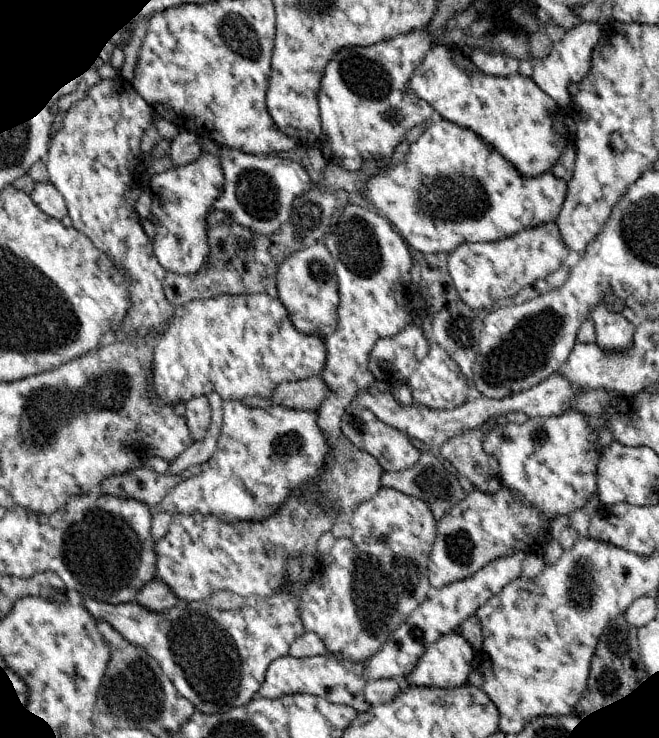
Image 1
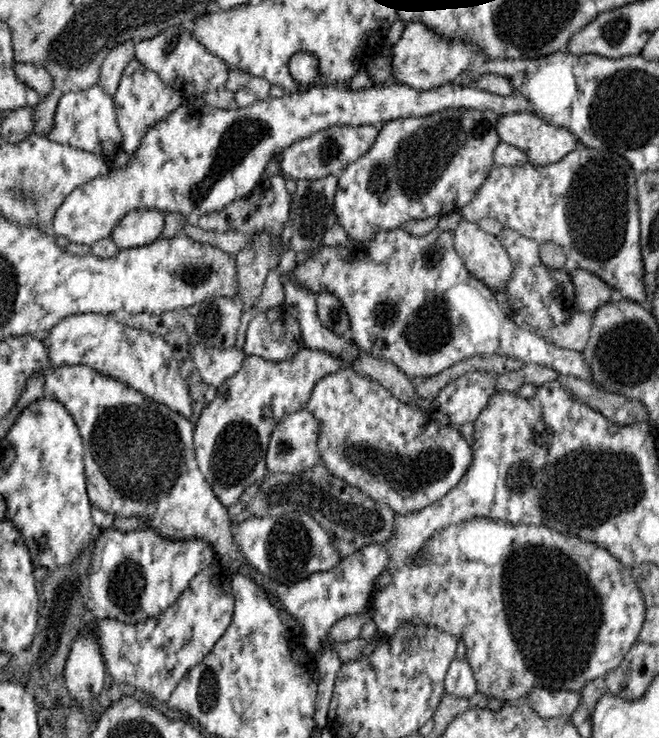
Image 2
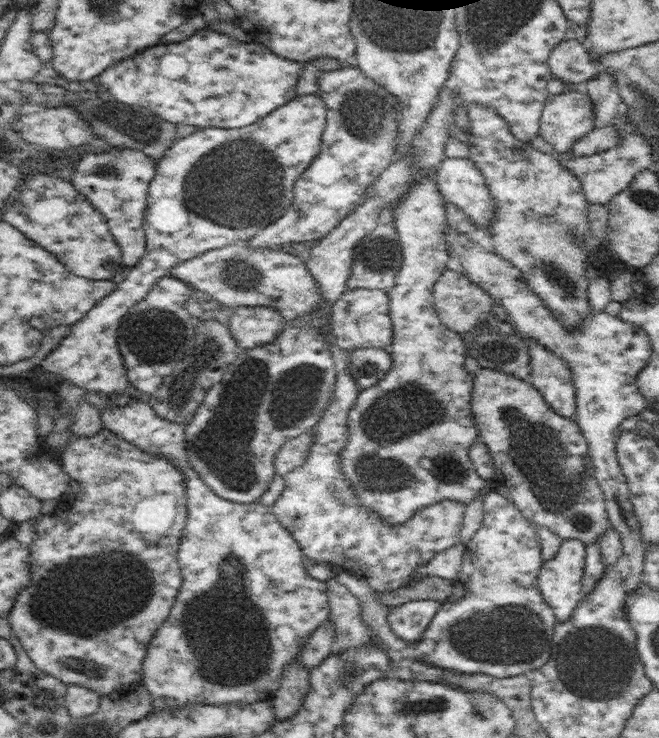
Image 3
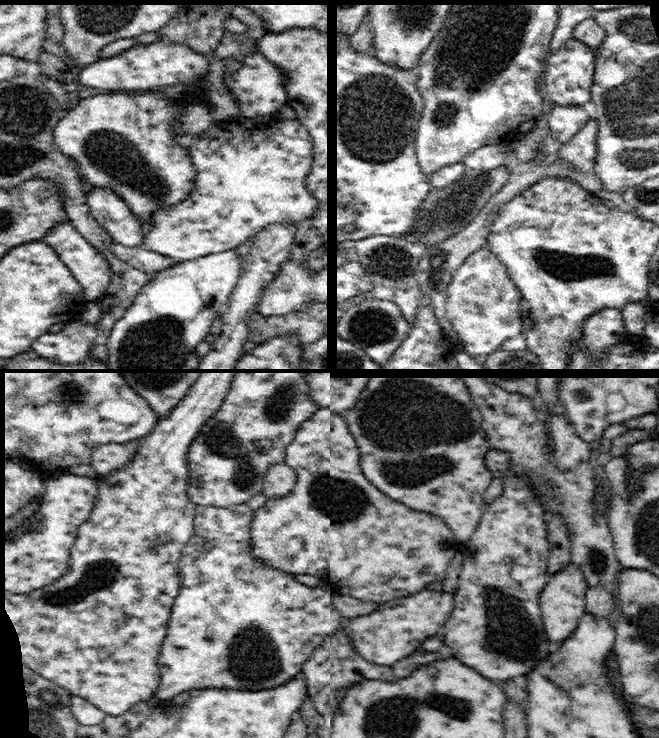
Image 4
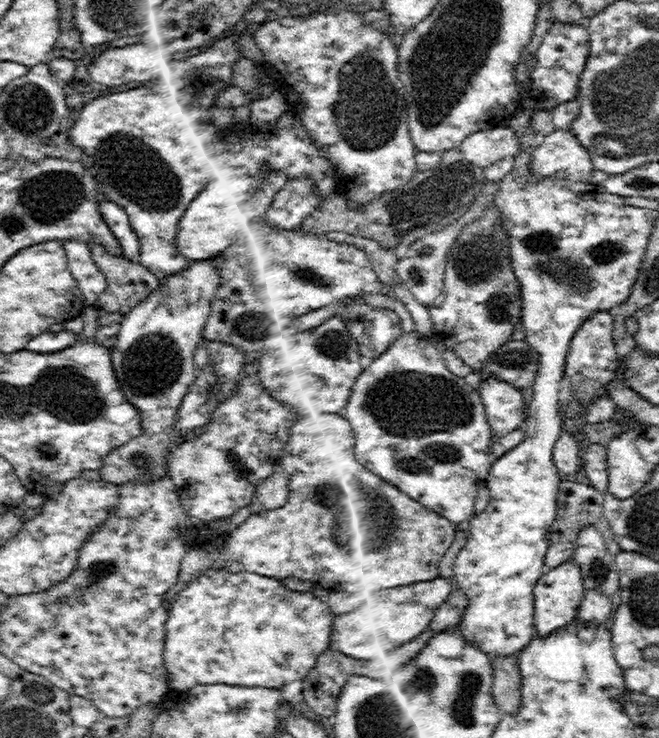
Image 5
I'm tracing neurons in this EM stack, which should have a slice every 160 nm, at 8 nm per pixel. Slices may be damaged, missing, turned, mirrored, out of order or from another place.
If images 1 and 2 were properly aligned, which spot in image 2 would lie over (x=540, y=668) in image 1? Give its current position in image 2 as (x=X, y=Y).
(x=331, y=3)

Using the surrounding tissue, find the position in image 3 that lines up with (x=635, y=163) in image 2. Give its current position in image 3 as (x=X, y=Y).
(x=541, y=670)

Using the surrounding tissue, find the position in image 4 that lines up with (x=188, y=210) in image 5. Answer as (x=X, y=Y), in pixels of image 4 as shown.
(x=183, y=210)

